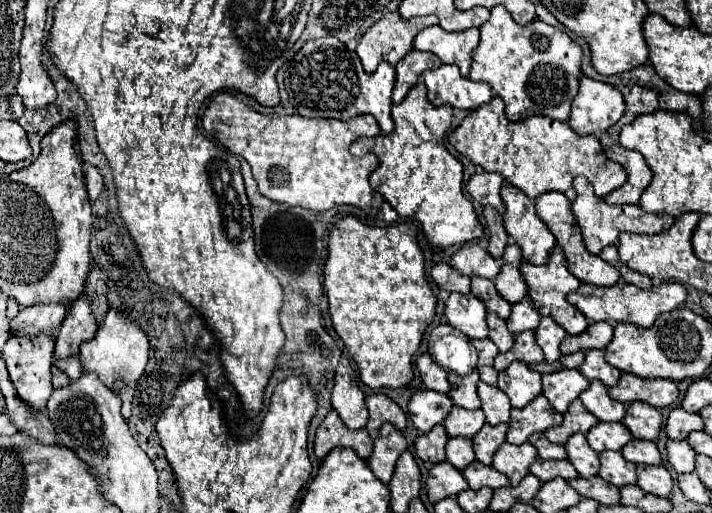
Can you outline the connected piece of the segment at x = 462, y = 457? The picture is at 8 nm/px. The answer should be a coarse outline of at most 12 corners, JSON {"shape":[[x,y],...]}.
{"shape":[[447,441],[447,461],[463,471],[475,461],[473,441]]}

